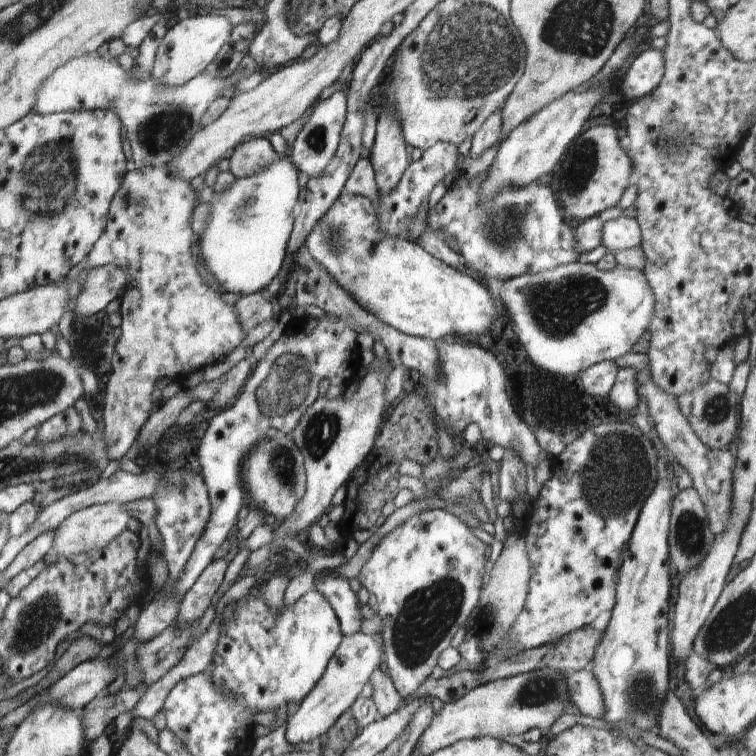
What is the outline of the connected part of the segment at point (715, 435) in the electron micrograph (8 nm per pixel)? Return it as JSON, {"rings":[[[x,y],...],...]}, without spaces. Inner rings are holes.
{"rings":[[[710,377],[694,390],[678,395],[675,400],[694,434],[713,451],[718,449],[723,451],[736,437],[734,434],[736,434],[741,421],[739,411],[741,396],[730,394],[725,384]]]}

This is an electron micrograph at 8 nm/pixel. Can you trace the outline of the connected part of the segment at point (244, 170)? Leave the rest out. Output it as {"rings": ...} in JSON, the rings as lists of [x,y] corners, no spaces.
{"rings":[[[252,137],[238,143],[227,159],[230,162],[229,171],[235,176],[245,177],[254,174],[266,166],[275,157],[275,150],[266,137]]]}

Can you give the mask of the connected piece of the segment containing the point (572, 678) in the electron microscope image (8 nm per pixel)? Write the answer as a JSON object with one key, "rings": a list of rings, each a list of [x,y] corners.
{"rings":[[[593,660],[582,670],[566,675],[565,681],[571,704],[578,706],[578,710],[586,716],[601,718],[603,700],[592,667]]]}

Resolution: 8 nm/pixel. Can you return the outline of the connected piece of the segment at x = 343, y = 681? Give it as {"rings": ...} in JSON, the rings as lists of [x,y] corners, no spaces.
{"rings":[[[361,630],[355,635],[343,635],[338,648],[333,652],[326,670],[316,686],[299,702],[297,709],[285,722],[285,741],[288,744],[310,742],[316,744],[319,738],[349,710],[357,699],[362,687],[371,677],[372,671],[379,669],[383,662],[383,646],[378,646],[370,635]]]}

